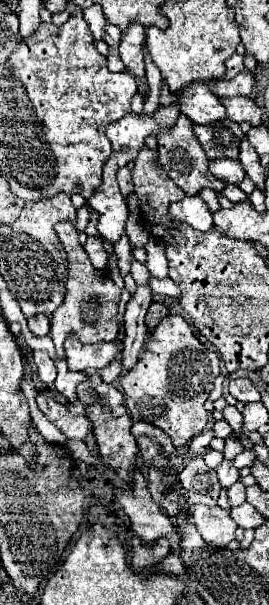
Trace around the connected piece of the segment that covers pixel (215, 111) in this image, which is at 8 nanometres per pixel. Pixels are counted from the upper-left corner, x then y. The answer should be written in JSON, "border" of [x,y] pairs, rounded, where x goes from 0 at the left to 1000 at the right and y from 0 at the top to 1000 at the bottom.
{"border":[[[606,137],[599,174],[636,174],[643,167],[673,170],[673,187],[703,190],[703,197],[732,207],[784,207],[799,200],[844,197],[836,174],[770,147],[770,137],[717,137],[695,150],[673,150],[658,157],[628,157]]]}

